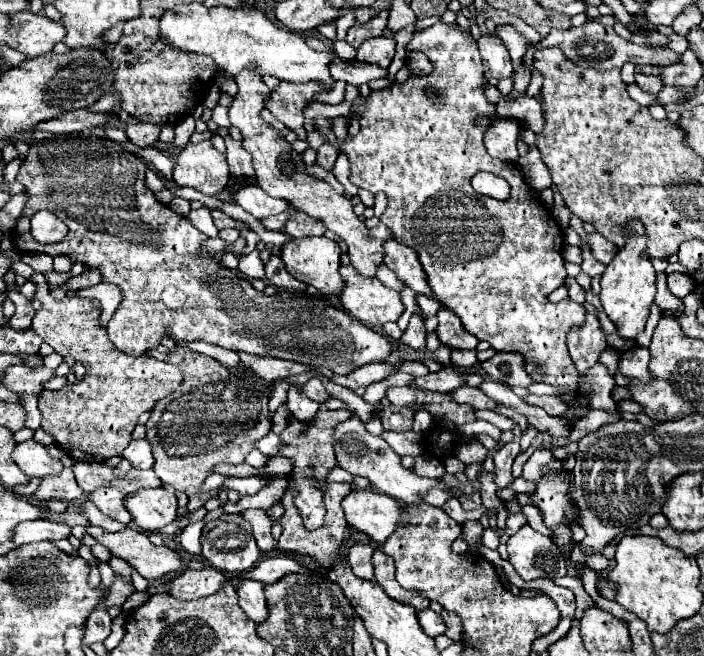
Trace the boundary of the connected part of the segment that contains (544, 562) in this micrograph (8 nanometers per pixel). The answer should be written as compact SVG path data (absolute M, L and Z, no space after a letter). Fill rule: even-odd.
M522 526L508 540L508 562L518 576L526 582L536 578L560 578L566 576L566 560L558 552L558 546L550 536L542 536L530 526Z

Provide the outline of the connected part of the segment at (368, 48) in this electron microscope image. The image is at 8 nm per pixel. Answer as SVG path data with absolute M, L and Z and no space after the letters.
M386 36L366 40L366 44L358 48L358 62L368 62L368 64L378 64L382 68L388 68L396 52L394 48L396 48L396 42Z

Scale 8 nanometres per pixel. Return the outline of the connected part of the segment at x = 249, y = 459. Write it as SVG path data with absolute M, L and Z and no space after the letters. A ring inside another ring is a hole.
M254 449L249 454L246 455L245 463L249 464L254 468L261 468L267 463L268 459L268 456Z

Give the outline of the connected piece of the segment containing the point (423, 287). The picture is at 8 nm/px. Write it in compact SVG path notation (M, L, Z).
M392 238L392 240L384 242L384 250L386 250L384 264L398 276L398 280L402 280L406 286L410 286L416 294L432 296L432 290L426 280L426 272L418 260L418 254L412 248L398 244Z

